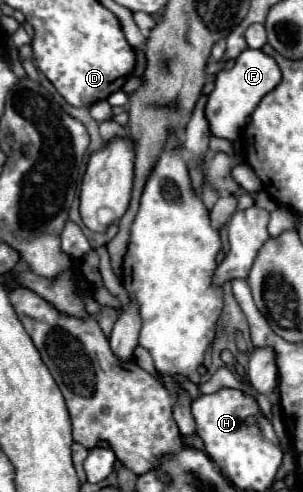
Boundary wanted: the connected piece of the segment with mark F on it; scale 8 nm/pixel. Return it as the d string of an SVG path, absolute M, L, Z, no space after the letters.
M244 50L230 70L220 70L216 74L214 90L208 94L208 102L204 108L206 120L210 124L210 132L218 138L236 140L246 126L248 116L260 104L260 100L272 92L280 84L280 68L274 58L266 56L262 50Z

